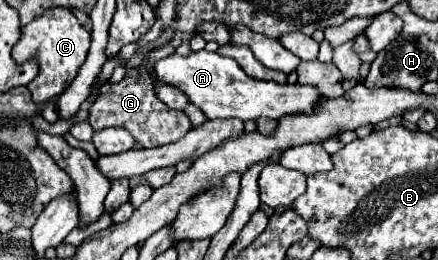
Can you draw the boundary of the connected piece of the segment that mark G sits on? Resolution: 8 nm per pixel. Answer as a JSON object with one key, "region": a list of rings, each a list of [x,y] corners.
{"region":[[[144,65],[130,69],[120,83],[104,83],[98,99],[90,107],[90,125],[94,131],[102,131],[106,127],[124,127],[138,143],[142,143],[144,149],[174,143],[176,139],[184,137],[188,129],[192,129],[192,123],[188,123],[190,119],[184,111],[172,111],[156,97],[154,77]]]}

